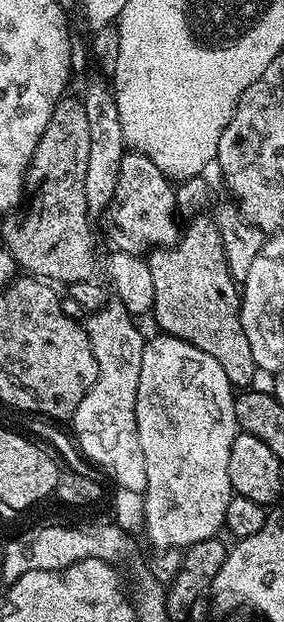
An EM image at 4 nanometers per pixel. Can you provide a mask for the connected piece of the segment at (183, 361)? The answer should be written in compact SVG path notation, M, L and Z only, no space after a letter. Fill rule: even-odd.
M165 334L145 341L144 358L140 358L140 386L136 390L136 426L140 442L146 446L144 536L155 544L155 549L185 550L196 542L213 540L223 531L228 502L236 495L228 478L228 454L232 454L232 442L240 431L235 395L236 389L228 374L224 374L220 362L204 354L204 350Z

